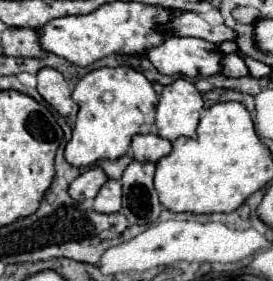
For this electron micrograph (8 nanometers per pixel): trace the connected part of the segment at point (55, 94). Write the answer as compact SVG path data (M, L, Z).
M45 67L37 73L37 91L61 115L65 117L77 115L77 103L71 99L73 85L57 69Z

